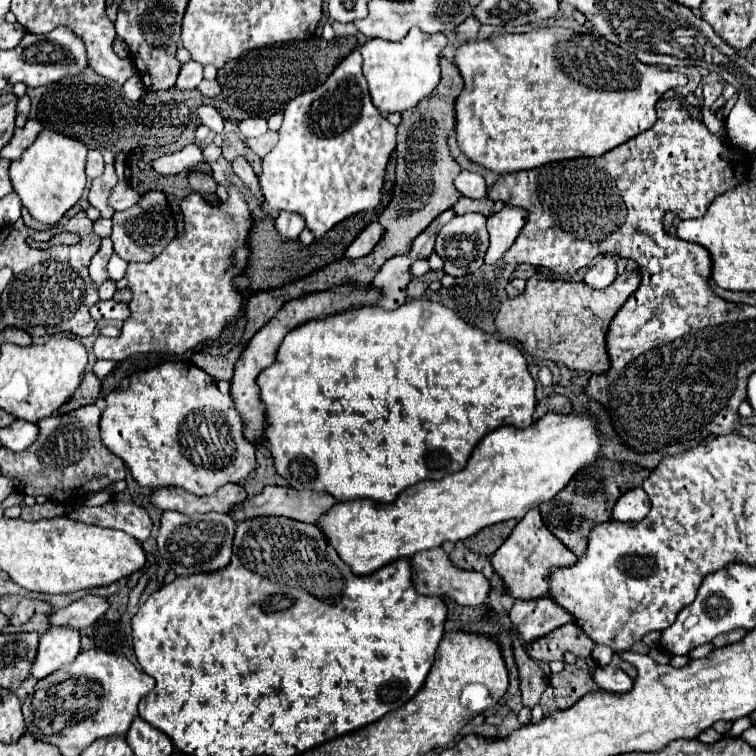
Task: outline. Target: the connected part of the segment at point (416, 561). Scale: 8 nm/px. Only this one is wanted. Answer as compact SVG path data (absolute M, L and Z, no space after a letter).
M441 547L419 551L409 559L409 563L413 567L413 587L421 595L437 595L443 599L447 597L453 599L457 605L475 607L483 605L491 593L491 583L479 571L457 567Z

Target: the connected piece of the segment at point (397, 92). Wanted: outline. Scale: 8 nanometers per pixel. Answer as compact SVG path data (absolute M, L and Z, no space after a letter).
M411 29L401 41L385 41L385 39L367 39L359 53L363 55L363 75L367 77L373 105L381 113L405 111L413 109L421 99L425 99L439 83L439 57L443 49L449 45L443 33L423 33L419 29Z

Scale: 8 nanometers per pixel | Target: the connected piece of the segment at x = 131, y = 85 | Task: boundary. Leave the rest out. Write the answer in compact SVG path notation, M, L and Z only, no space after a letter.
M131 77L123 83L123 91L125 95L131 99L131 101L139 101L143 95L145 95L145 89L143 89L143 83L139 77Z

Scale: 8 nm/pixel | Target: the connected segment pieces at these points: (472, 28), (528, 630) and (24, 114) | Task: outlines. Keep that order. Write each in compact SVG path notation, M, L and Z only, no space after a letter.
M469 17L463 25L459 25L459 27L455 29L455 33L457 33L457 37L459 37L461 41L475 41L479 27L481 27L481 23L479 23L475 17Z
M543 597L533 601L515 601L509 611L509 619L517 627L521 639L529 645L533 639L541 639L553 629L573 621L573 615L551 597Z
M25 95L19 99L17 103L17 127L23 127L27 123L29 117L29 107L31 107L31 99Z

